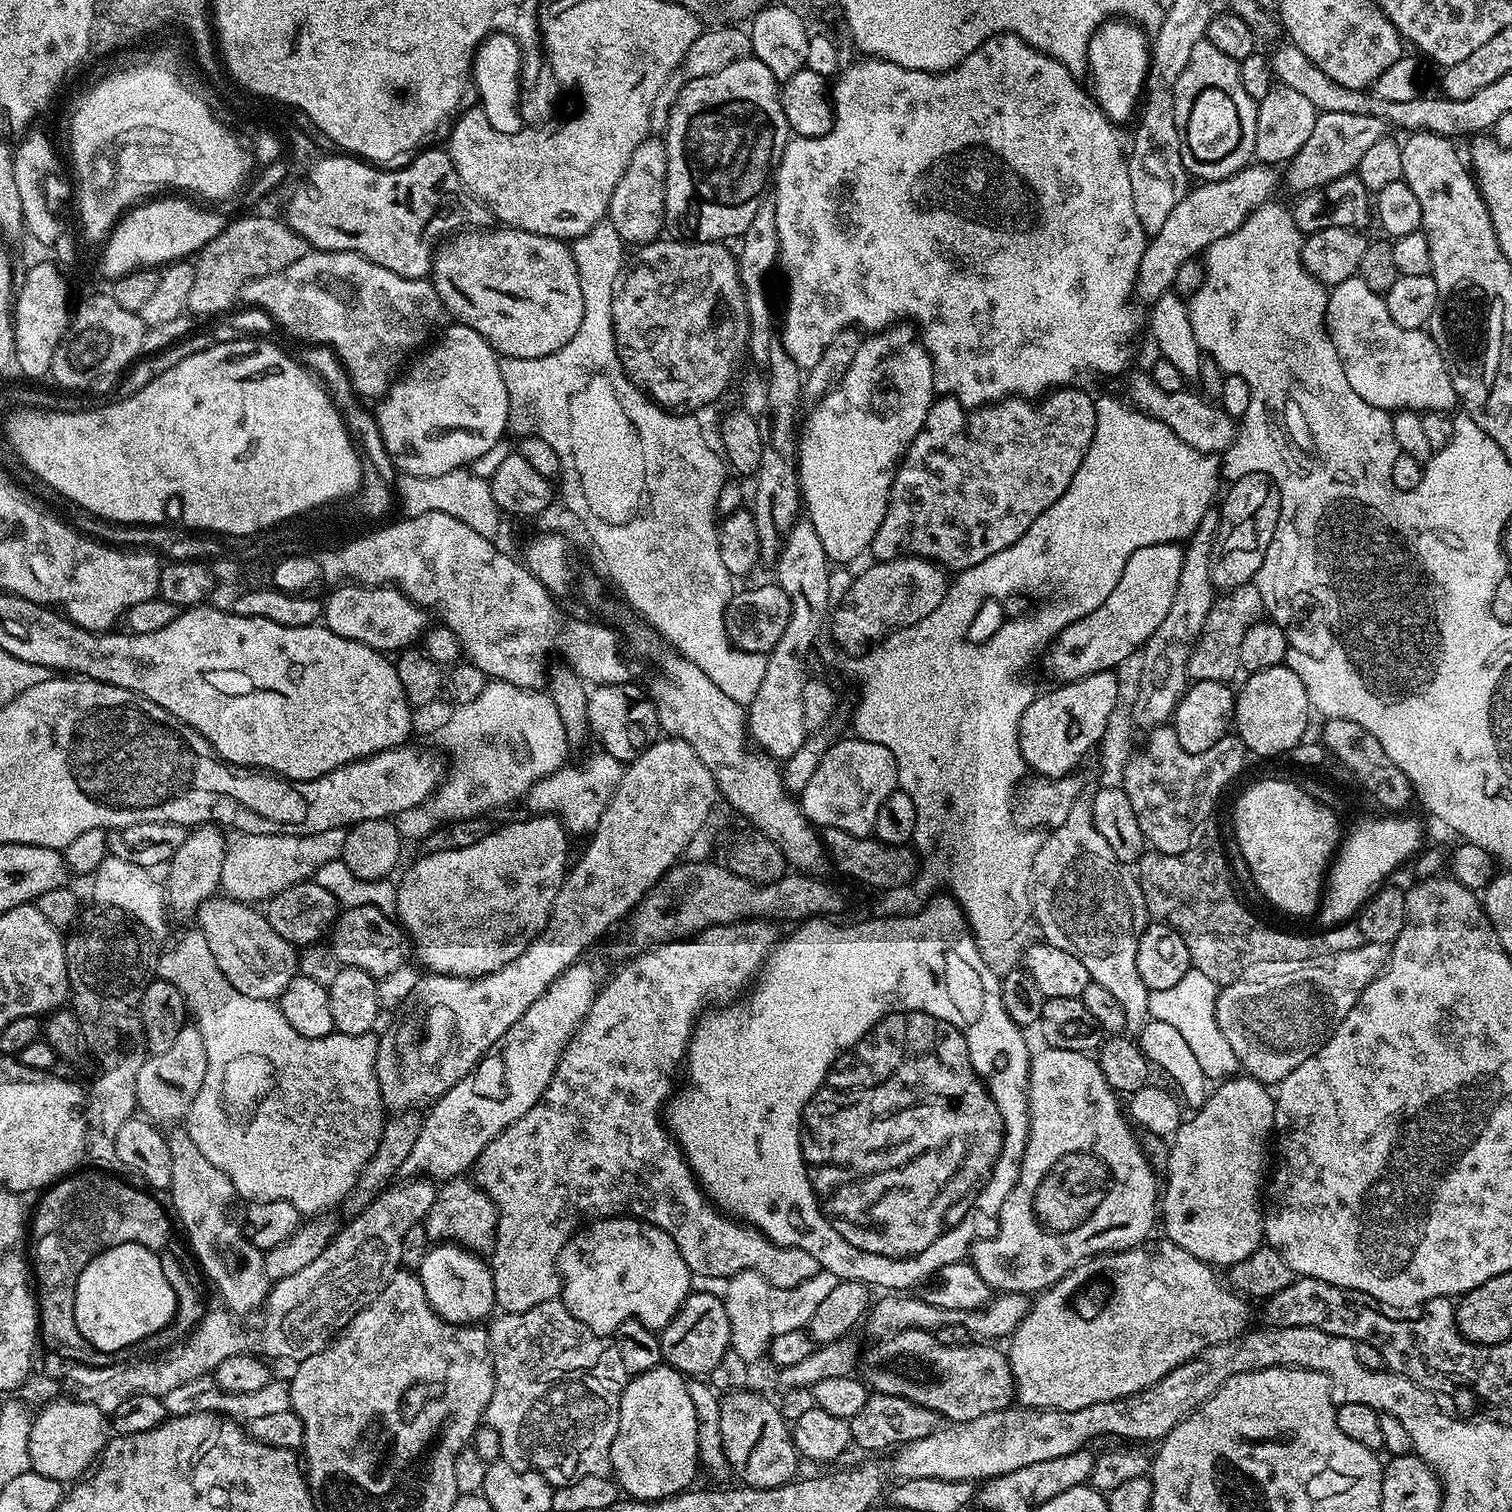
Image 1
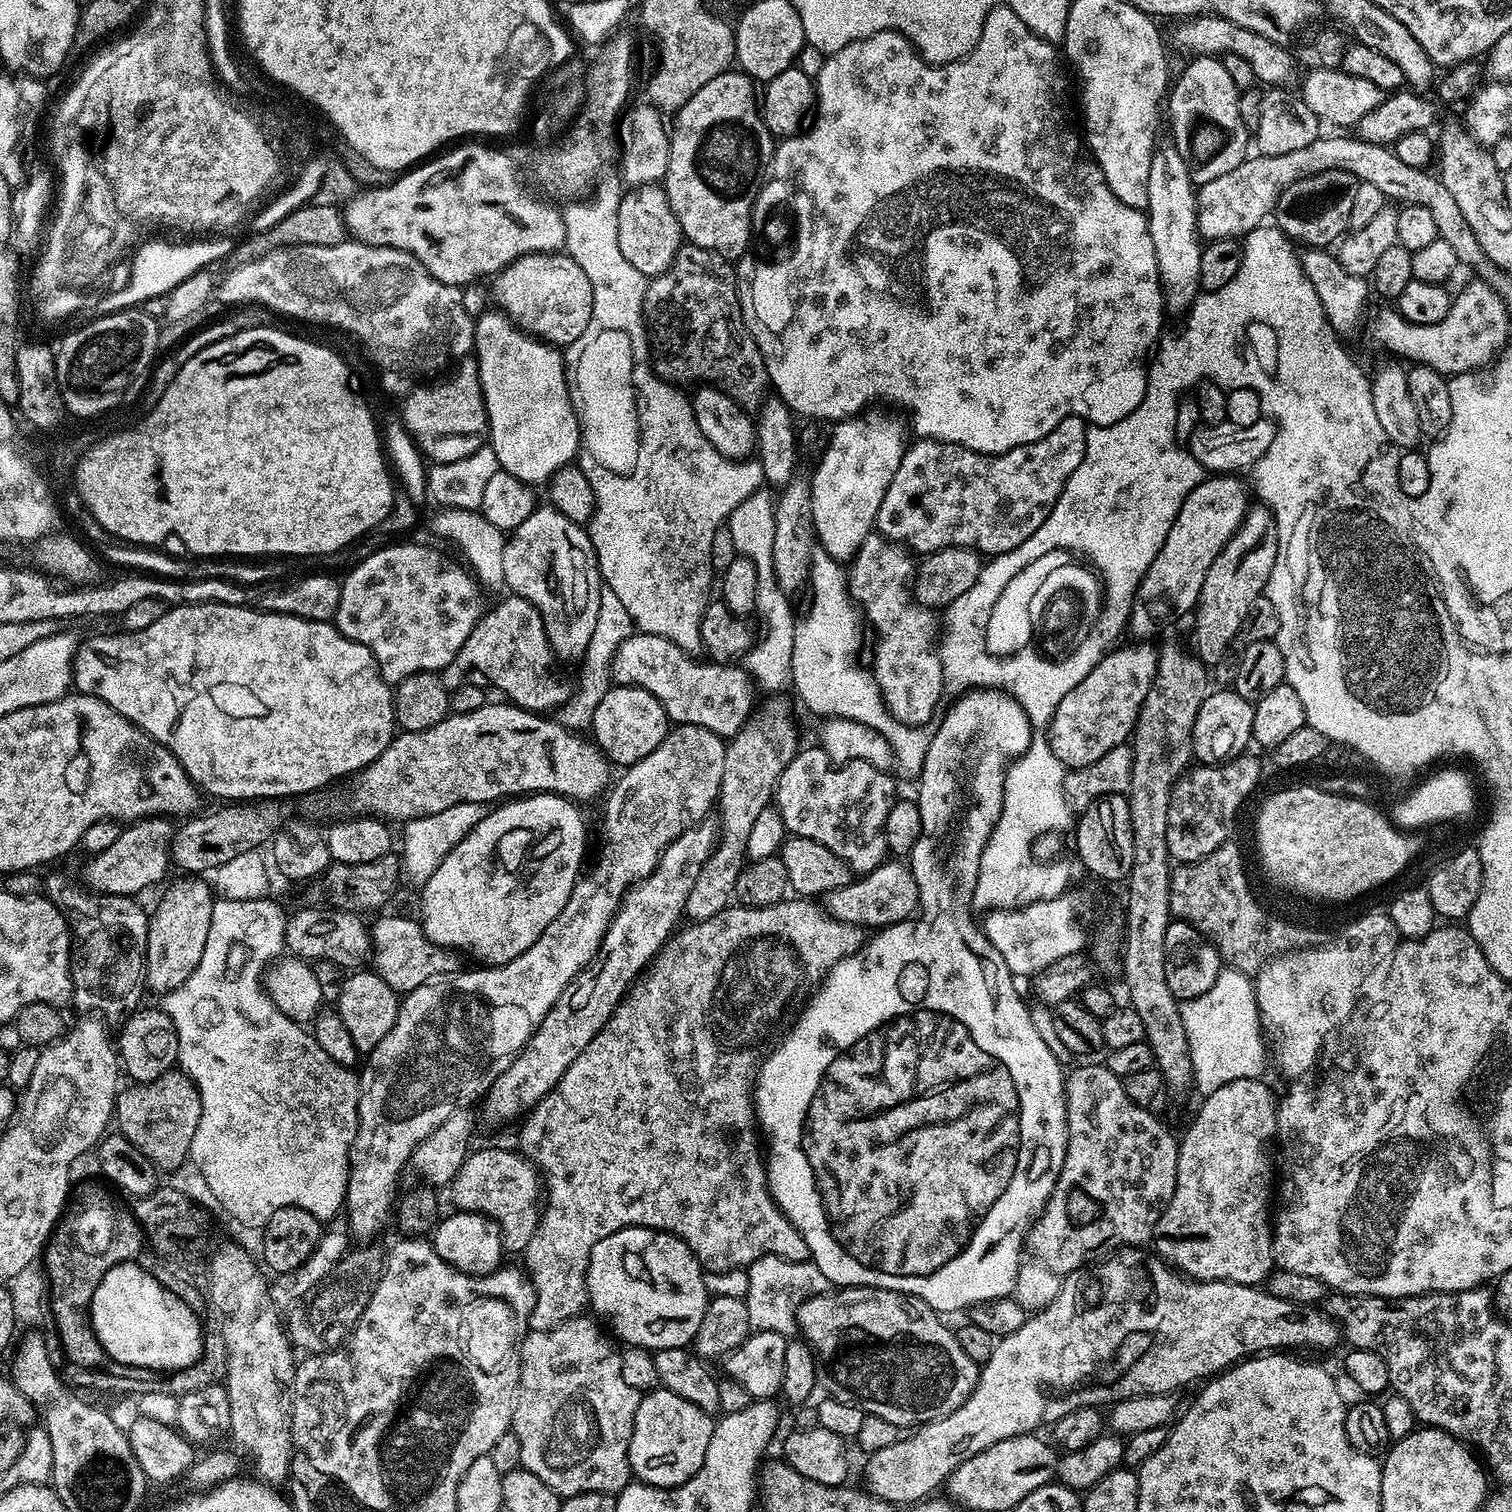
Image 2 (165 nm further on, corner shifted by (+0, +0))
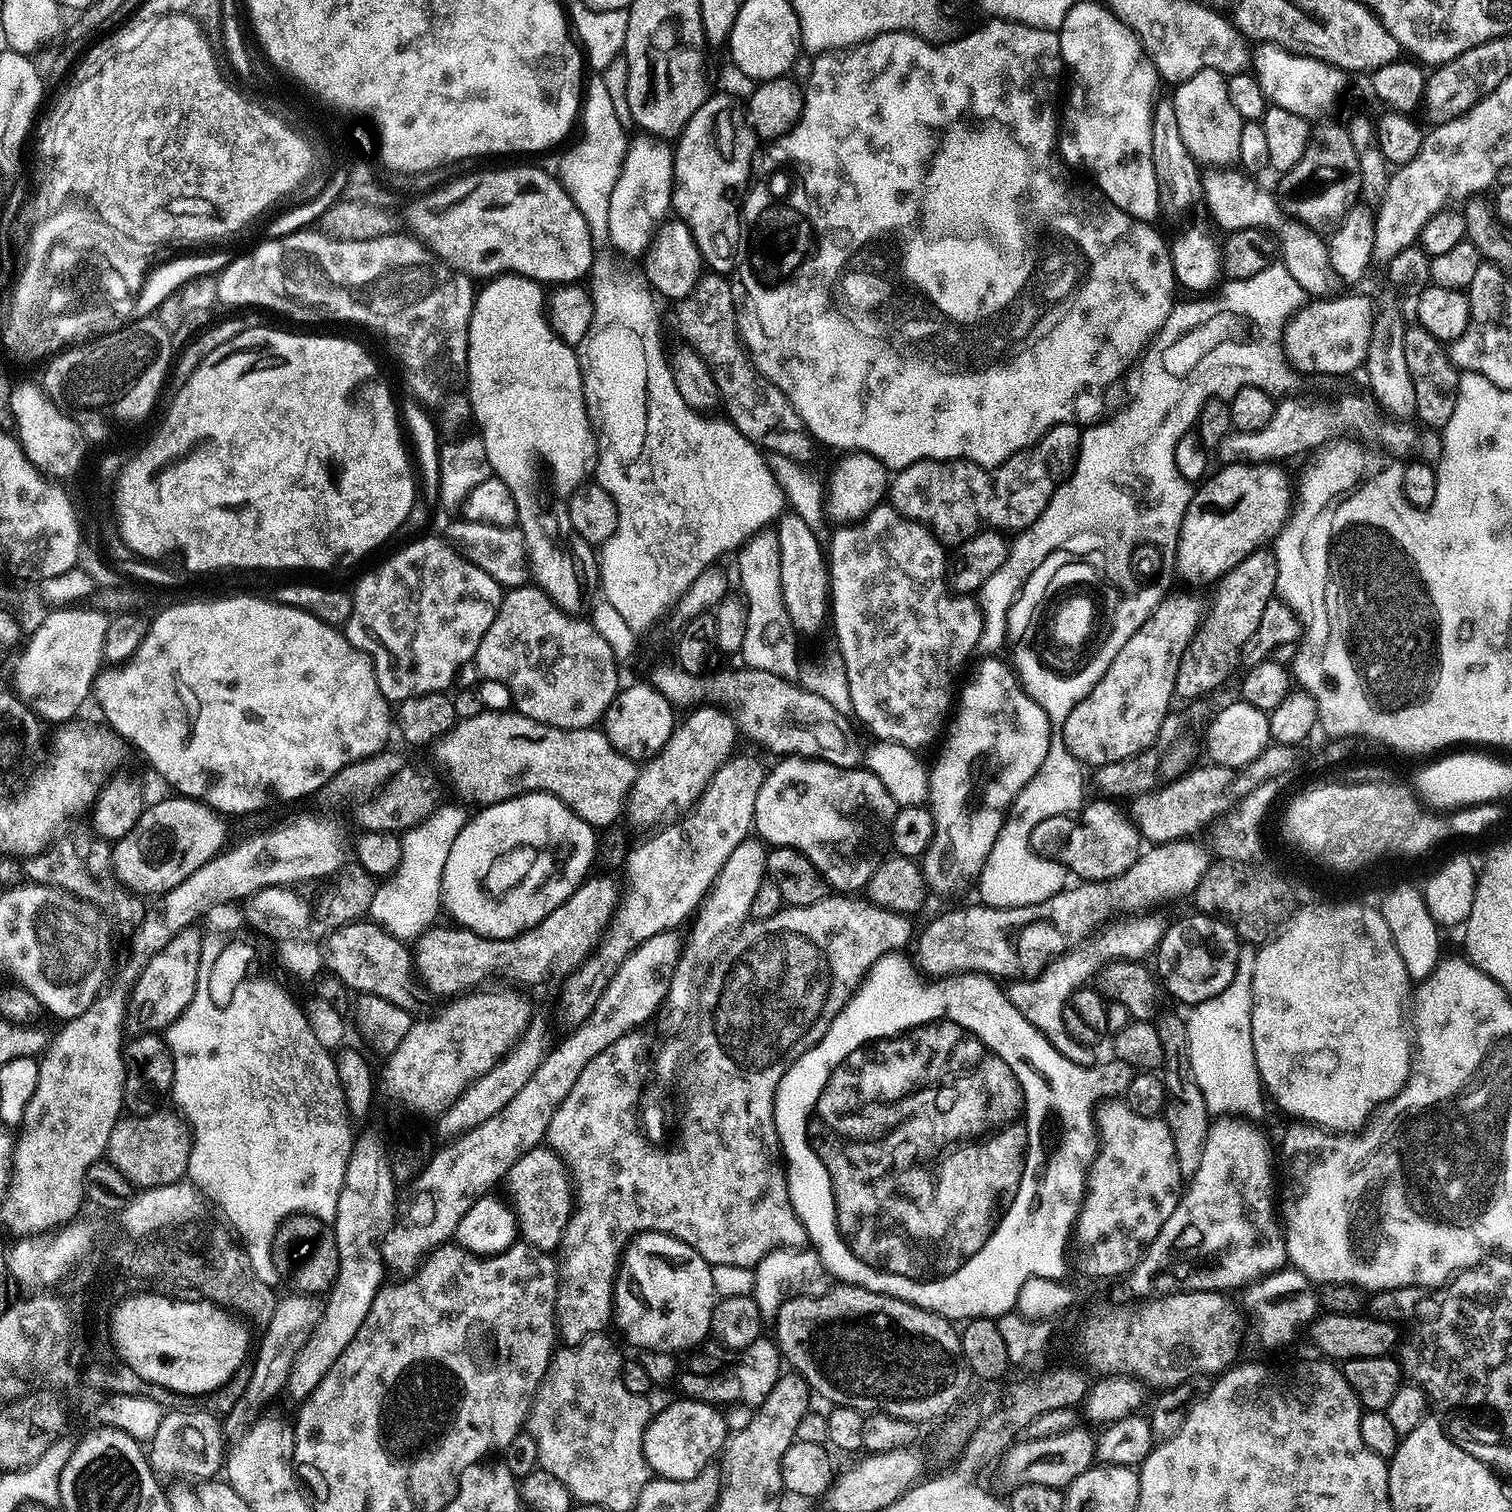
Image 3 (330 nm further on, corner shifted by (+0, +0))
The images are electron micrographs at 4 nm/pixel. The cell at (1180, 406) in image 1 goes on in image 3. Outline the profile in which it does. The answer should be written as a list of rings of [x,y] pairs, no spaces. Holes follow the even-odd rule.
[[[1292,396],[1289,400],[1280,400],[1274,414],[1262,430],[1253,432],[1231,431],[1218,449],[1218,455],[1224,462],[1284,462],[1287,456],[1296,456],[1299,452],[1308,452],[1311,448],[1320,450],[1325,447],[1339,432],[1353,432],[1356,436],[1365,436],[1368,440],[1380,439],[1388,448],[1393,448],[1398,455],[1404,456],[1408,447],[1416,440],[1416,432],[1407,428],[1407,423],[1400,422],[1395,428],[1392,424],[1380,421],[1381,413],[1371,399],[1363,400],[1360,396],[1344,396],[1337,404],[1328,405],[1324,400],[1299,400]]]

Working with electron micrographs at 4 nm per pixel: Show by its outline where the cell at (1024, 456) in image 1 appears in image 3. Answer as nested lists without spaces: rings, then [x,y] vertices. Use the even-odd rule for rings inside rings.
[[[1059,424],[1030,448],[1013,454],[996,468],[984,468],[971,460],[919,460],[899,469],[890,480],[890,503],[902,515],[920,524],[927,524],[945,545],[959,546],[974,534],[985,530],[1023,530],[1039,518],[1057,488],[1067,481],[1076,467],[1076,456],[1080,453],[1081,429],[1075,424]]]

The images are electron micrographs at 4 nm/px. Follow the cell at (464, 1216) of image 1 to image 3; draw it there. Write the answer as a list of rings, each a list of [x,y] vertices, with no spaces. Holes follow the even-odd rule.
[[[547,1146],[530,1149],[510,1166],[507,1184],[523,1243],[533,1244],[543,1252],[555,1253],[574,1209],[574,1183],[560,1155]]]

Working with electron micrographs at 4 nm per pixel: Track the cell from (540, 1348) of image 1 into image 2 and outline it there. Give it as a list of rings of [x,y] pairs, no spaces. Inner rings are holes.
[[[584,1319],[568,1320],[549,1332],[529,1331],[519,1347],[520,1384],[516,1387],[510,1431],[522,1446],[520,1467],[542,1478],[542,1482],[546,1482],[546,1486],[550,1486],[550,1490],[557,1492],[561,1498],[591,1492],[615,1494],[633,1479],[628,1447],[641,1393],[622,1379],[617,1345],[600,1333],[601,1325],[595,1319]]]

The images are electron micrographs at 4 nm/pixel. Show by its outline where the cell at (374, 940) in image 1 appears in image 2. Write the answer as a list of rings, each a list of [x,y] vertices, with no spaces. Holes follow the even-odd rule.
[[[380,916],[370,924],[370,964],[378,975],[390,986],[397,994],[407,994],[413,992],[418,986],[426,982],[435,980],[438,976],[448,976],[451,972],[461,971],[461,953],[454,948],[443,948],[426,938],[424,929],[419,919],[408,916]]]

